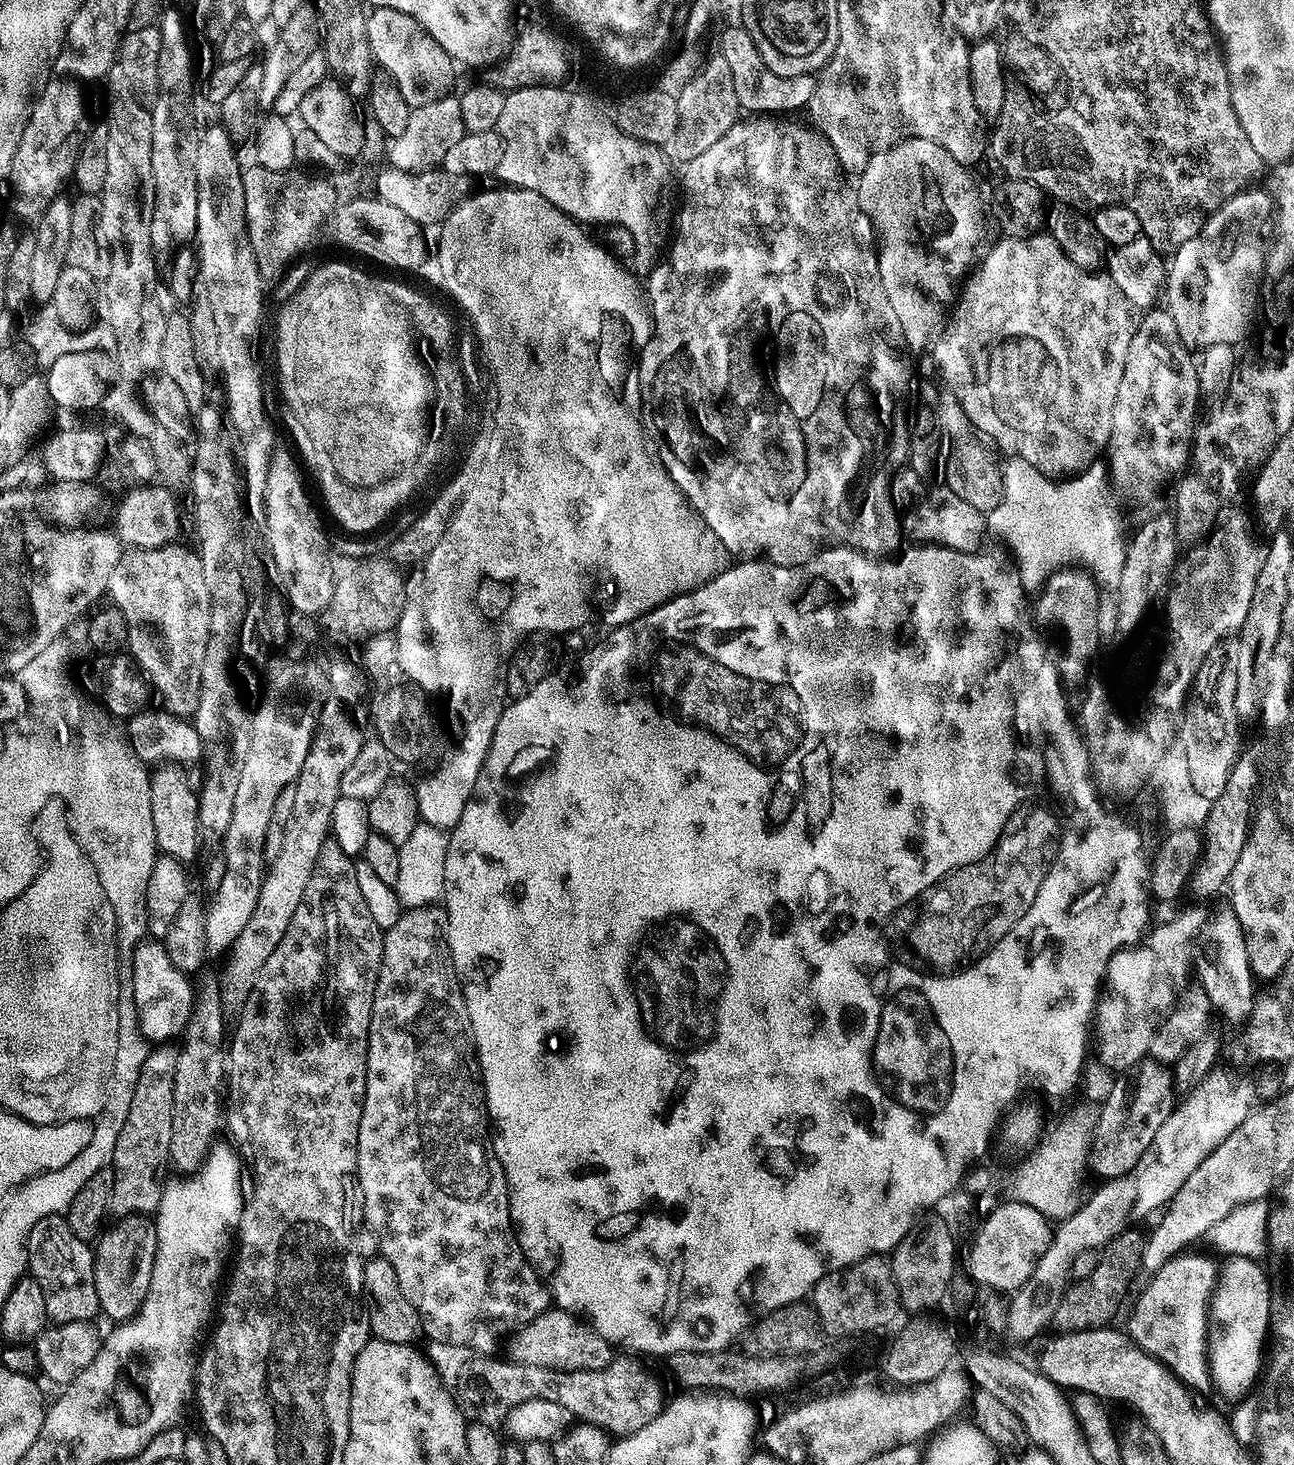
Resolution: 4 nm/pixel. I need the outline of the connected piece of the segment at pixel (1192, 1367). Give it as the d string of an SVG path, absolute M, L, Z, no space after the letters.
M1194 1251L1172 1256L1160 1269L1147 1277L1148 1285L1141 1290L1140 1297L1128 1316L1128 1328L1126 1327L1127 1335L1135 1347L1147 1352L1149 1356L1156 1357L1169 1369L1180 1368L1181 1377L1188 1376L1191 1372L1207 1373L1210 1368L1210 1360L1206 1355L1206 1341L1210 1336L1210 1305L1216 1290L1218 1264L1216 1268L1210 1257L1199 1256Z

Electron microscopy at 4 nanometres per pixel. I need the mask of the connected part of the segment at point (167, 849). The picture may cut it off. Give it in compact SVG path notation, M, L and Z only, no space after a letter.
M168 762L151 773L150 815L154 817L154 838L157 849L170 859L188 866L195 858L200 844L202 845L202 833L198 822L200 798L197 789L195 787L192 789L192 784L184 772L187 771L181 765Z

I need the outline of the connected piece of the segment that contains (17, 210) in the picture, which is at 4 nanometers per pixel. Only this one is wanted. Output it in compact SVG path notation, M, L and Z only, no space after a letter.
M52 78L40 89L33 105L26 130L22 130L22 142L14 150L12 165L6 177L12 183L16 197L12 200L12 212L24 220L39 221L55 196L61 193L60 183L71 177L76 169L76 159L84 137L89 131L88 112L84 109L84 96L79 85L64 78Z

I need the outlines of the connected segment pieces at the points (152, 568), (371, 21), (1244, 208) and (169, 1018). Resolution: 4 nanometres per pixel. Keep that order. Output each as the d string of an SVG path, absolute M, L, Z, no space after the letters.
M169 546L166 548L137 548L128 550L123 553L118 562L118 566L114 570L114 574L110 574L110 582L108 583L107 595L112 596L111 603L125 616L125 624L128 627L128 638L126 643L127 651L130 653L135 665L140 669L141 673L146 677L151 691L160 695L163 711L170 716L179 716L181 718L195 717L200 702L200 683L202 682L202 662L206 658L206 646L210 642L210 616L212 614L212 599L206 587L206 578L202 571L202 562L200 561L199 552L191 547L180 548L181 546Z
M372 8L366 22L366 38L370 42L372 59L385 68L387 79L393 80L406 102L414 109L449 95L452 84L452 57L430 38L428 31L408 14L389 8Z
M1256 187L1245 188L1212 212L1202 230L1171 257L1165 277L1164 306L1178 329L1180 343L1189 351L1196 352L1214 344L1236 346L1248 332L1258 300L1260 278L1264 276L1275 213L1271 191Z
M145 938L133 950L133 976L130 987L130 999L136 1004L136 1017L140 1033L149 1042L166 1042L171 1036L179 1037L188 1025L188 1019L192 1016L194 1007L194 984L188 981L189 978L183 971L176 968L174 962L170 960L170 955L163 943L151 938Z

